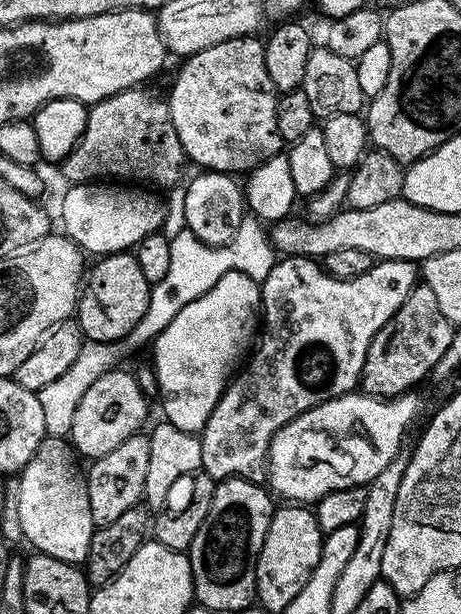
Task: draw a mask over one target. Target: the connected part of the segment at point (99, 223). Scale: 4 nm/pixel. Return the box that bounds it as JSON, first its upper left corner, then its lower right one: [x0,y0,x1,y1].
[61,182,166,257]

